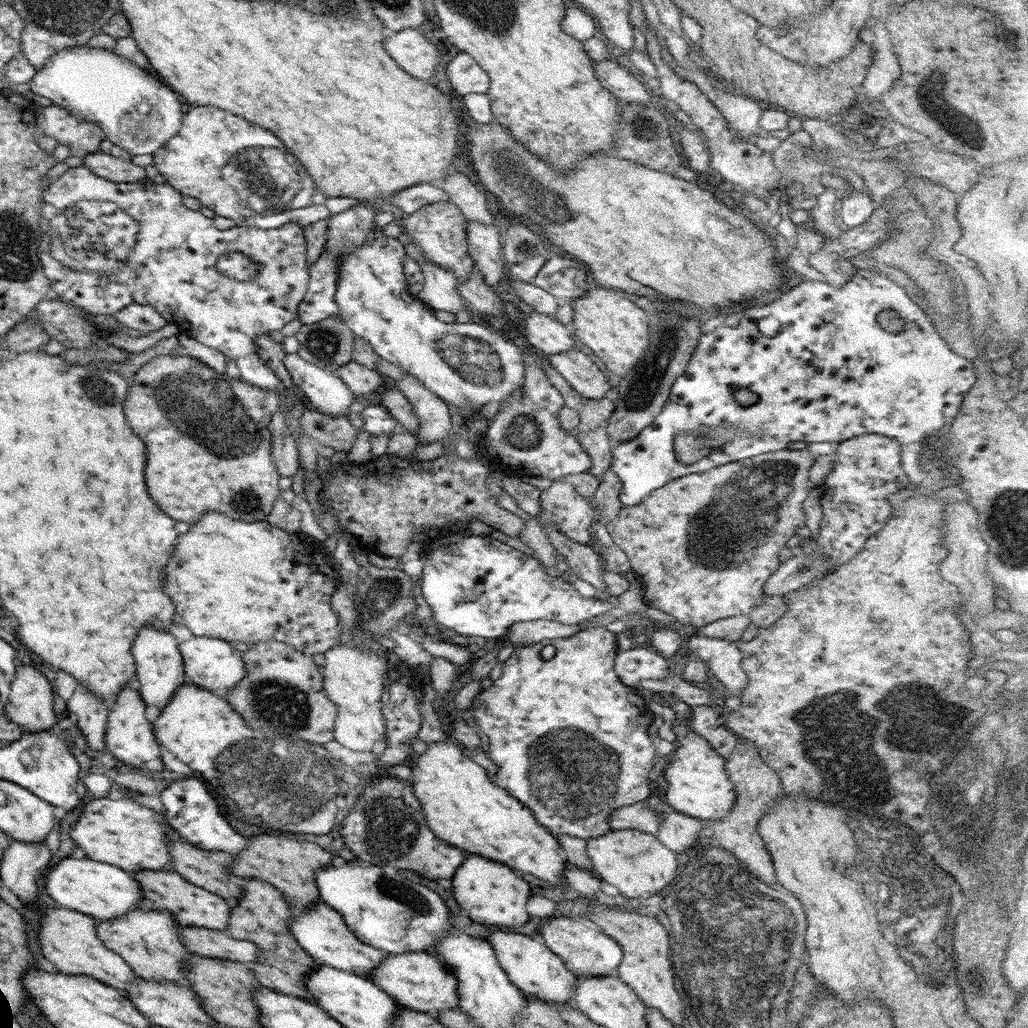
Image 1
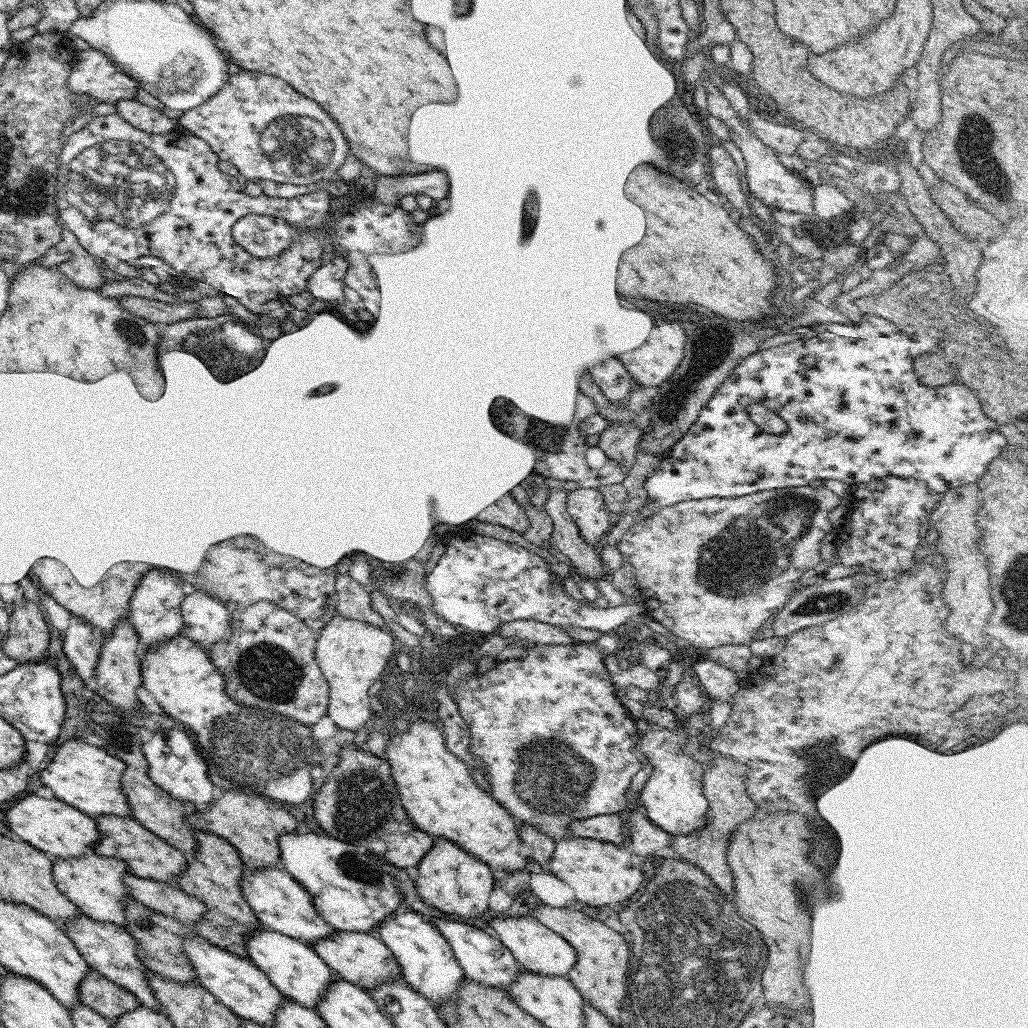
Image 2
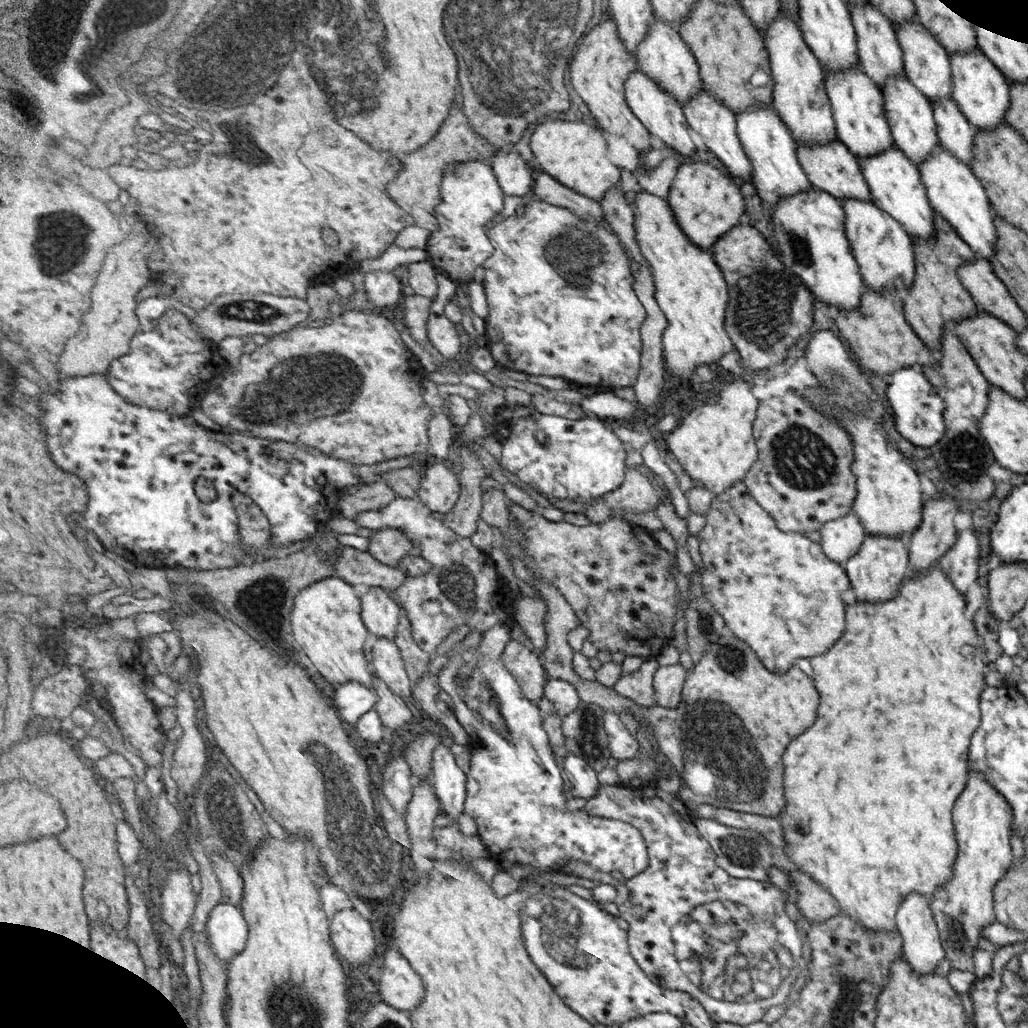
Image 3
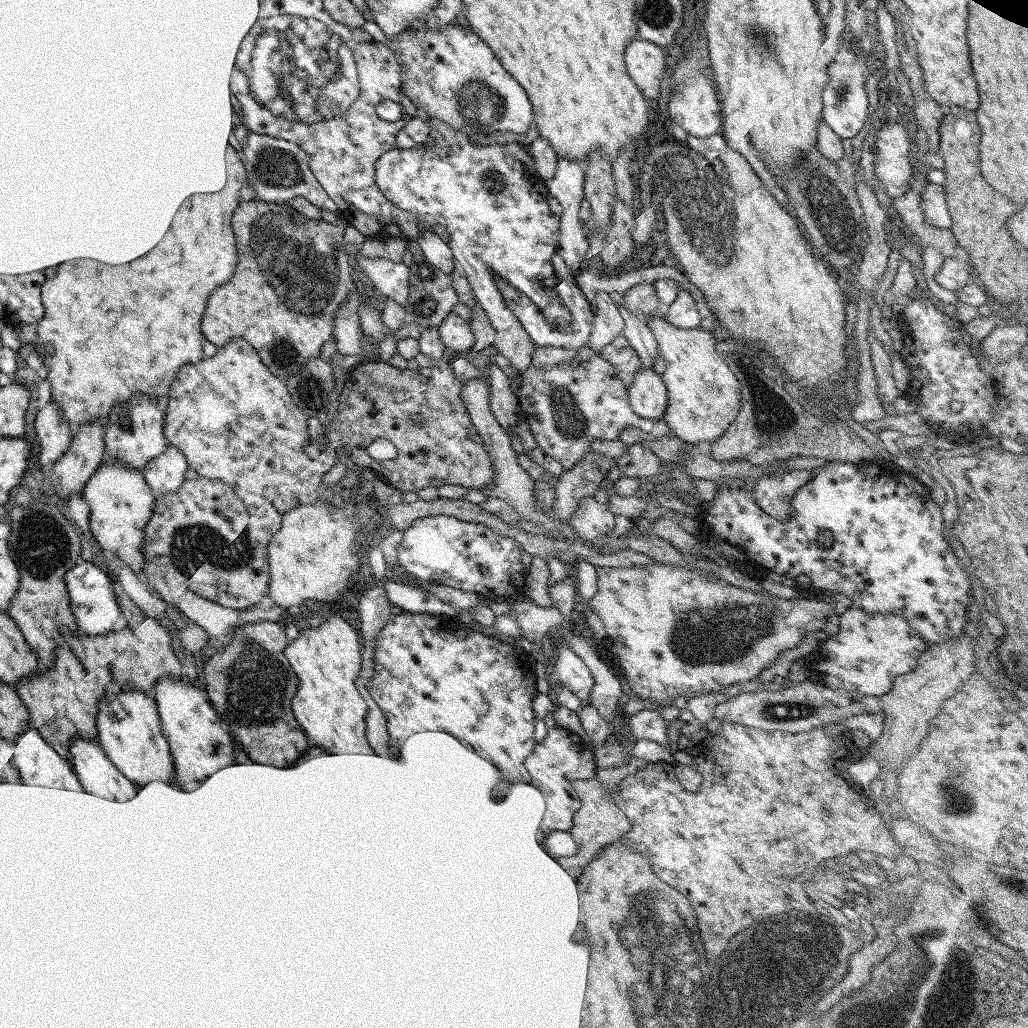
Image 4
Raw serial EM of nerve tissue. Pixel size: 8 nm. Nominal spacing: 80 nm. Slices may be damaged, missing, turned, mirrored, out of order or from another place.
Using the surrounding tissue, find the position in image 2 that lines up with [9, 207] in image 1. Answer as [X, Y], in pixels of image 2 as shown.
[38, 145]

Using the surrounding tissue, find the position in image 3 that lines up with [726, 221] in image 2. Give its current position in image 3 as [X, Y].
[207, 709]

